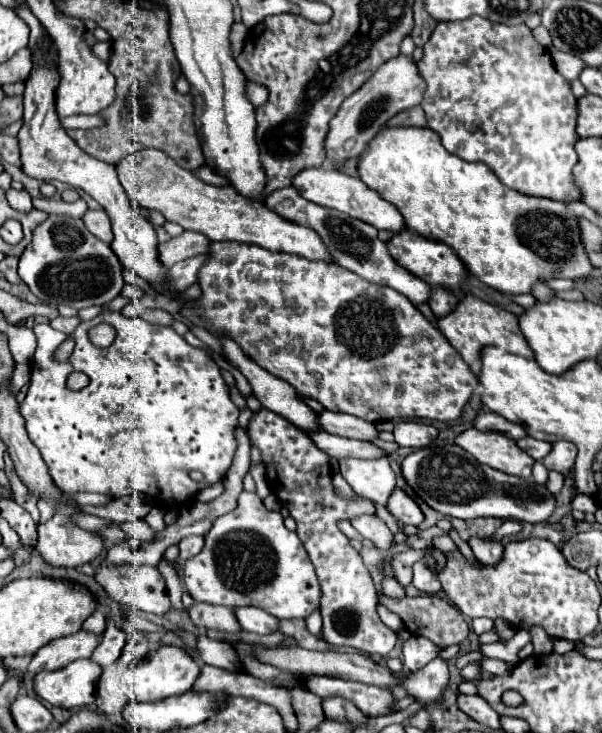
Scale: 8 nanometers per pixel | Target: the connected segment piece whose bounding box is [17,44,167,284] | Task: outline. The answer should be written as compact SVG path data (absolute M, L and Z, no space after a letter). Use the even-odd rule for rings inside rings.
M39 44L37 50L31 56L33 70L27 78L25 88L25 116L23 116L23 128L19 130L19 146L21 146L21 164L23 172L31 178L39 178L43 182L49 180L61 180L73 188L85 190L89 196L93 196L109 214L113 224L113 242L111 248L119 256L119 260L135 270L143 280L149 284L157 284L157 280L165 280L165 264L157 260L157 234L155 228L147 222L147 218L129 204L129 198L125 196L125 190L121 182L117 180L117 172L111 164L105 164L87 152L81 152L77 148L77 142L71 140L65 132L65 128L59 122L57 110L55 110L55 90L57 90L57 62L55 56L47 50L45 44Z

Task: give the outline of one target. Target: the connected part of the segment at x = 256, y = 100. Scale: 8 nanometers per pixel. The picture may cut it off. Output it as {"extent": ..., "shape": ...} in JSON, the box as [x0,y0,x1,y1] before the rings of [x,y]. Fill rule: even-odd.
{"extent":[245,80,269,106],"shape":[[[247,80],[245,94],[247,94],[249,102],[253,102],[255,106],[261,106],[261,104],[265,104],[265,100],[267,100],[267,96],[269,96],[269,90],[267,90],[263,84],[253,84],[251,80]]]}

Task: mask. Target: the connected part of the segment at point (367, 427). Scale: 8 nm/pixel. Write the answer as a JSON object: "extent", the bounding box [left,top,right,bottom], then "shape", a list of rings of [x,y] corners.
{"extent":[319,410,379,442],"shape":[[[323,410],[319,414],[319,422],[325,432],[337,434],[343,438],[355,438],[355,440],[365,440],[365,442],[379,438],[379,430],[373,422],[361,420],[351,414],[337,414],[331,410]]]}

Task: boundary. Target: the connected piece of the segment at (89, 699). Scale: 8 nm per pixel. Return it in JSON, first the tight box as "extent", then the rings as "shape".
{"extent":[35,660,101,710],"shape":[[[77,660],[63,670],[39,672],[35,682],[35,694],[59,708],[77,710],[95,702],[95,686],[101,676],[101,666],[93,660]]]}

